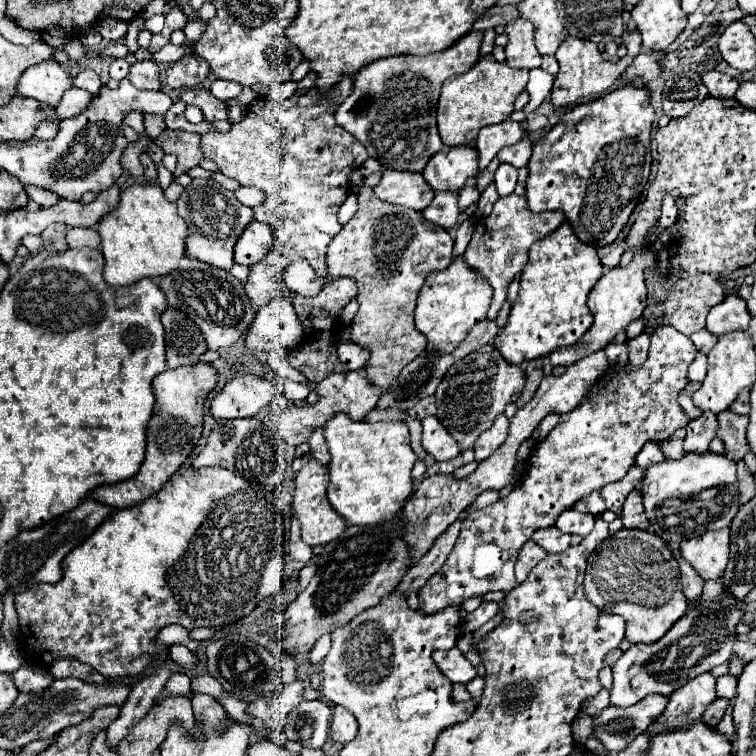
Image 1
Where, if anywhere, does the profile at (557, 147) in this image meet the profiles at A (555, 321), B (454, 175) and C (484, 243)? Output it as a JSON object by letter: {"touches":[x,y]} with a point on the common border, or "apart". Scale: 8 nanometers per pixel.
{"A":{"touches":[577,235]},"B":"apart","C":{"touches":[543,211]}}

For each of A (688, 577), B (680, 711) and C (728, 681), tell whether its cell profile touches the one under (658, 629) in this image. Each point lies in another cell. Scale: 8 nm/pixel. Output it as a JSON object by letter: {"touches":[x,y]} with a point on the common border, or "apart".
{"A":{"touches":[680,576]},"B":"apart","C":"apart"}

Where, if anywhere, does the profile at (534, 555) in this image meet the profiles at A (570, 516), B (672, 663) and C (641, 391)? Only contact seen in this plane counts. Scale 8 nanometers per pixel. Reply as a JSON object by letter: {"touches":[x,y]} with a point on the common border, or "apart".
{"A":"apart","B":"apart","C":{"touches":[516,559]}}

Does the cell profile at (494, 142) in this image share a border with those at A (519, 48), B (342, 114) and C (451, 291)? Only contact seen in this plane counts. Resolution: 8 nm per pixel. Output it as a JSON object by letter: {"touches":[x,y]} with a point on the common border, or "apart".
{"A":"apart","B":"apart","C":"apart"}

